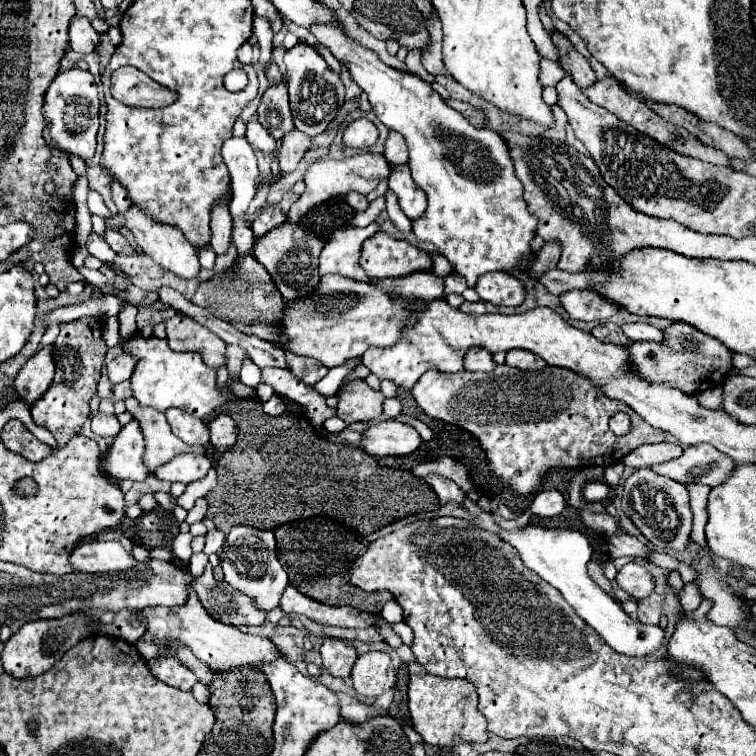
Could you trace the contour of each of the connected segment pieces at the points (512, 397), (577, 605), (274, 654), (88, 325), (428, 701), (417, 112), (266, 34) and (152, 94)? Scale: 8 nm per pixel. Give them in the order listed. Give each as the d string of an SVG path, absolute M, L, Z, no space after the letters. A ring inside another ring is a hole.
M507 364L497 366L491 372L461 370L455 374L447 374L439 370L427 370L411 388L411 394L419 404L419 408L429 418L457 424L467 432L471 432L487 452L495 476L507 482L521 496L529 496L531 492L535 492L537 486L541 484L543 474L553 466L565 466L565 468L609 466L621 462L621 458L625 458L631 450L643 444L665 440L663 430L649 426L637 412L627 408L623 402L605 398L605 394L593 388L593 384L587 378L581 378L571 370L557 368L557 366L545 366L543 370L535 370L535 372L517 370ZM617 412L629 412L631 432L625 436L615 436L609 430L609 418L615 416Z
M527 524L525 528L517 530L501 530L499 538L507 544L511 544L523 564L535 572L539 578L555 586L565 600L575 608L575 612L619 654L625 656L637 656L637 658L653 658L653 652L663 642L663 630L661 626L643 626L635 620L631 620L623 608L607 594L603 592L587 574L587 562L591 560L591 546L585 534L575 530L561 530L561 528L541 528L537 524Z
M189 590L189 602L185 602L185 606L145 608L139 618L147 618L147 632L157 638L157 644L163 644L165 640L181 640L201 662L209 664L215 672L227 672L233 668L261 668L263 664L269 664L283 656L283 652L269 638L243 634L235 626L227 626L213 620L201 606L195 590Z
M79 318L69 324L61 324L61 334L57 336L53 348L55 348L55 378L49 390L31 404L31 416L37 426L45 426L55 436L59 446L65 446L91 414L89 400L101 378L103 358L107 354L107 346L101 336L101 320Z
M409 664L409 712L411 724L423 742L435 746L457 746L461 742L487 742L487 722L477 710L475 688L461 678L439 678L429 674L421 664Z
M335 22L327 24L313 24L309 32L331 50L331 54L349 70L351 80L369 96L371 110L375 116L391 130L399 132L409 146L409 166L415 183L425 191L429 198L429 206L423 216L411 220L413 234L423 240L431 242L439 248L439 252L453 264L457 274L467 280L469 288L475 288L475 282L481 274L493 270L513 272L517 270L519 258L527 258L531 254L531 238L535 236L537 218L529 214L525 200L523 200L523 184L513 174L513 162L509 158L505 140L489 130L489 128L475 128L471 126L461 114L449 108L439 94L421 78L395 70L379 60L379 56L359 44L355 38L349 38L341 26Z
M255 18L255 22L253 22L253 34L257 34L257 38L259 38L259 46L261 46L261 64L263 64L263 68L267 66L267 62L269 62L269 58L271 58L271 44L273 44L273 40L271 40L271 30L269 30L269 22L265 20L265 18Z
M123 66L113 72L111 94L123 104L145 108L163 108L177 100L177 94L173 90L159 86L149 76L131 66Z

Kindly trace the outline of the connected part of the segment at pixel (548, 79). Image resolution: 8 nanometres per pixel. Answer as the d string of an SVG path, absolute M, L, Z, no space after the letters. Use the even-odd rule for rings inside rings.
M543 58L541 60L541 74L539 74L541 86L555 86L561 78L563 78L563 70L557 66L557 62Z

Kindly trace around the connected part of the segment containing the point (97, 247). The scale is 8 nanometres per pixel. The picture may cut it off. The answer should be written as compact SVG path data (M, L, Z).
M91 232L89 234L89 240L87 240L87 248L93 256L109 256L109 260L115 256L115 252L107 246L107 242L97 234L97 232Z

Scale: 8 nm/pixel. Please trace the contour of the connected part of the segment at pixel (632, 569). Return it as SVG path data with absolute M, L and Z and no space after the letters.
M637 562L625 564L617 574L617 584L635 598L645 598L655 588L655 578Z

